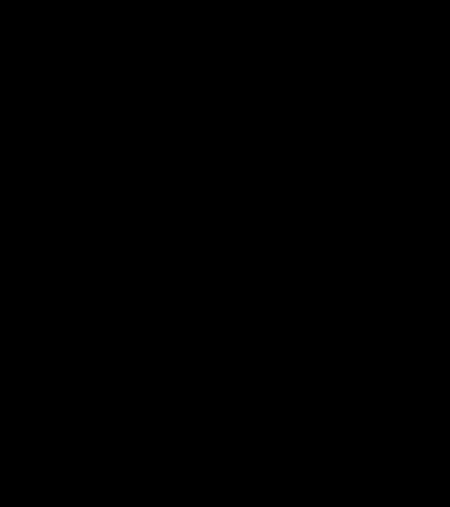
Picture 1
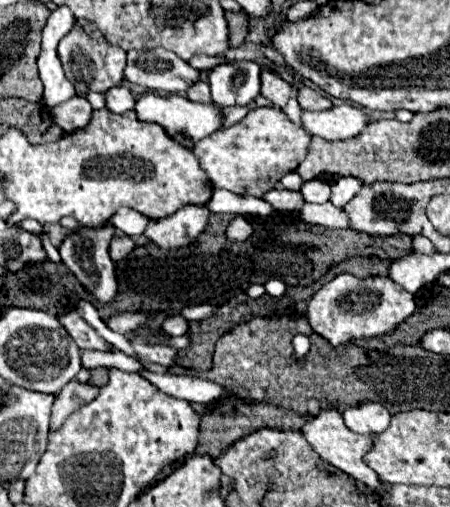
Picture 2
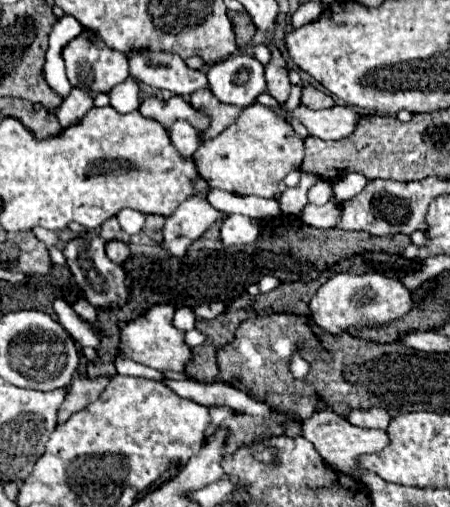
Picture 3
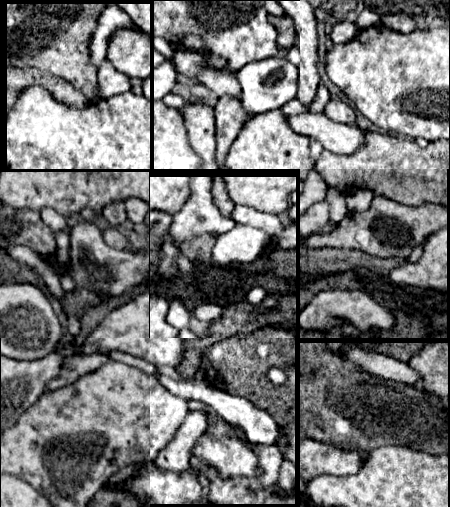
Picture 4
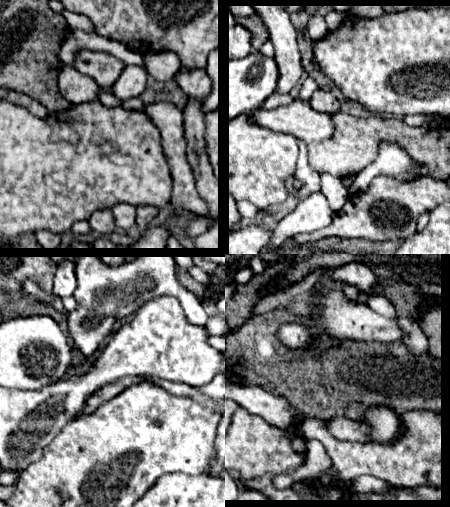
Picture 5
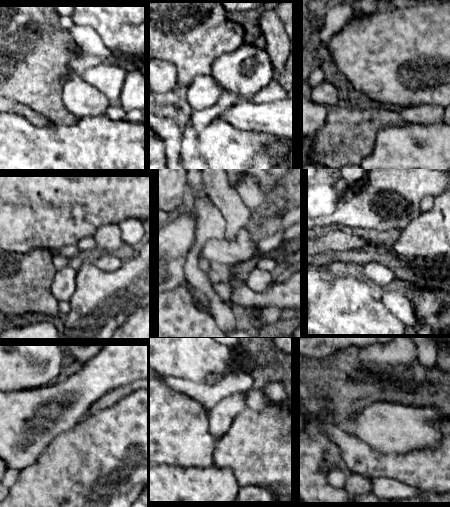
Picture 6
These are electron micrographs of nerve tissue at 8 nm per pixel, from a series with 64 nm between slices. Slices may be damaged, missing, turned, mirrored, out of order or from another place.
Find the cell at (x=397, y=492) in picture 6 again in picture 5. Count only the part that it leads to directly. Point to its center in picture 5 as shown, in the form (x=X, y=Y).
(x=365, y=485)

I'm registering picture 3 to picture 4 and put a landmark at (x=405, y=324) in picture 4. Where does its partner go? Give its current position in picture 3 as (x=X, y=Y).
(x=417, y=297)

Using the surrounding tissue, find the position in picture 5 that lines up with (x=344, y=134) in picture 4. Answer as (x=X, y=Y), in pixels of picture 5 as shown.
(x=330, y=124)

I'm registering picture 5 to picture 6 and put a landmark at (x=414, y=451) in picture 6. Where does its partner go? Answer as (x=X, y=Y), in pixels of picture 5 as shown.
(x=405, y=450)

